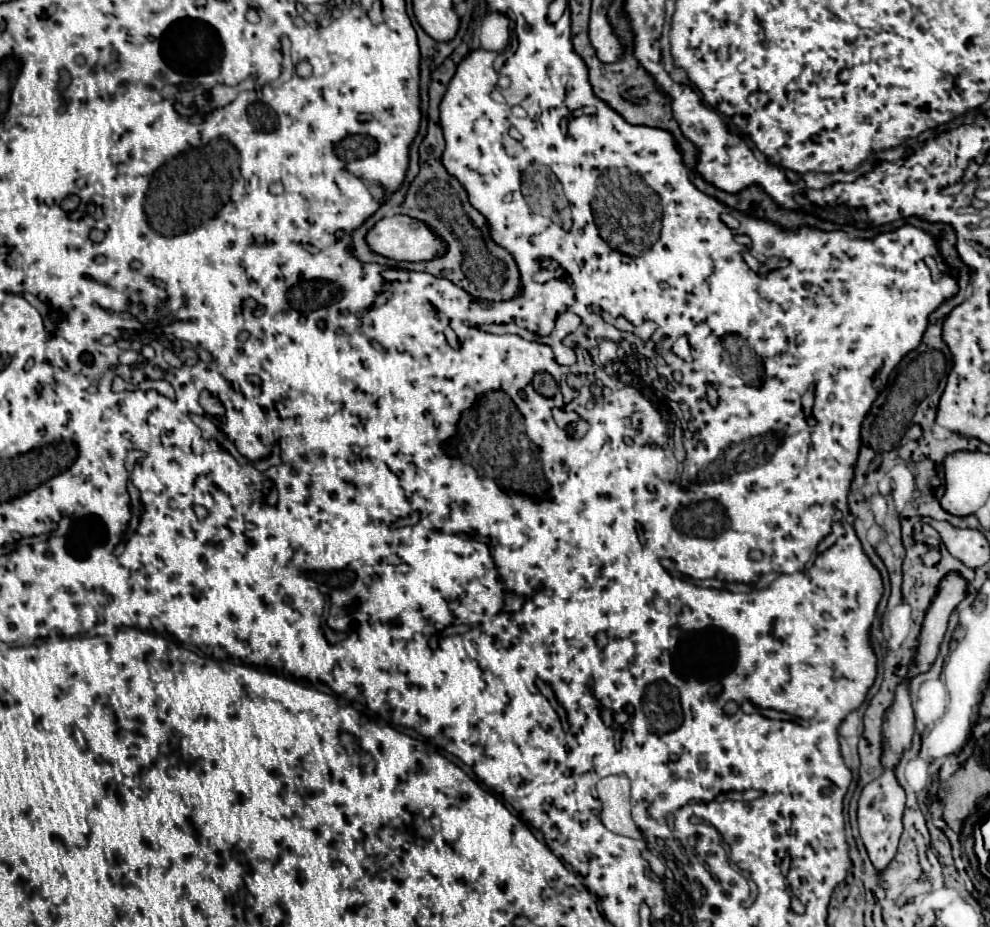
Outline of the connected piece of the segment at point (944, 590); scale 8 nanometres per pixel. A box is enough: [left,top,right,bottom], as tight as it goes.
[911,572,967,676]

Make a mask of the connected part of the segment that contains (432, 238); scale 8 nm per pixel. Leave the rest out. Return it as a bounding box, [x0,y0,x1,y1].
[367,216,445,262]

